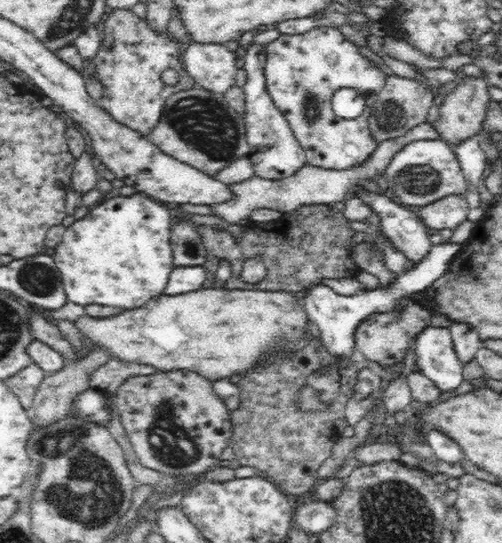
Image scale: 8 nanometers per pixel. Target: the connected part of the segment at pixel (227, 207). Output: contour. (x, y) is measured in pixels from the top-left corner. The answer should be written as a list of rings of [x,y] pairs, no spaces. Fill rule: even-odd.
[[[421,123],[402,136],[383,140],[378,143],[377,150],[373,156],[363,165],[347,169],[345,171],[337,171],[333,169],[323,169],[321,167],[313,167],[307,165],[303,169],[299,169],[297,173],[290,175],[282,180],[263,179],[259,176],[253,176],[239,183],[230,183],[229,188],[233,190],[233,197],[225,203],[209,204],[208,207],[214,216],[224,219],[231,224],[245,224],[249,221],[250,213],[257,208],[273,208],[279,211],[293,211],[296,207],[303,204],[332,204],[342,206],[347,191],[351,191],[349,187],[358,186],[365,183],[365,180],[372,180],[379,172],[384,173],[384,169],[389,165],[389,161],[393,159],[393,155],[397,151],[401,151],[405,145],[412,141],[435,140],[439,139],[433,125]]]

